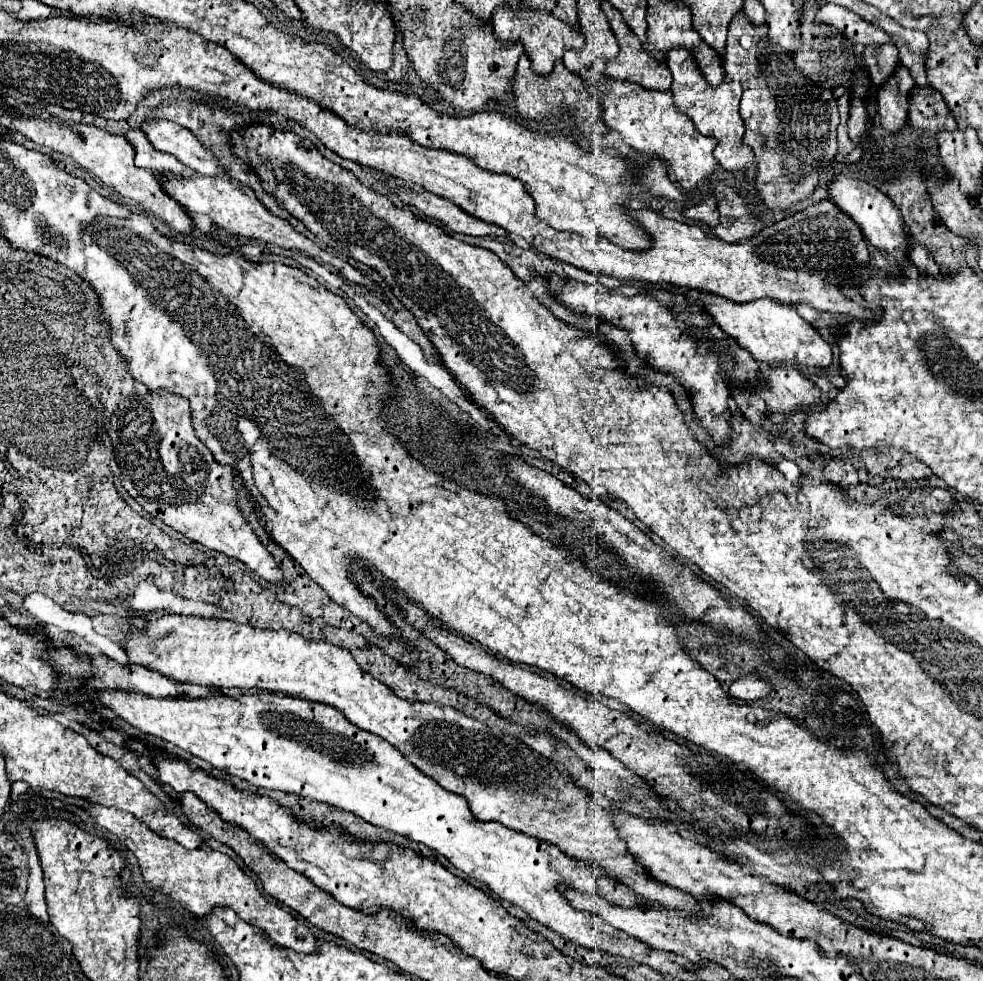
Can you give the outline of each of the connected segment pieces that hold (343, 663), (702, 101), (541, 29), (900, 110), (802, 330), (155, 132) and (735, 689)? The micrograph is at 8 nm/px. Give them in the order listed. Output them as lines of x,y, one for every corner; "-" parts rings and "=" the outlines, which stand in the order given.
162,613
160,617
152,617
152,619
146,615
142,617
142,621
144,623
140,627
134,625
126,633
126,639
122,645
128,655
128,665
146,667
150,671
156,671
180,683
196,683
204,687
268,689
268,691
288,693
288,695
306,695
306,699
310,701
328,703
340,709
356,727
370,731
382,737
384,741
388,741
416,769
432,777
446,791
466,797
470,803
470,811
476,819
498,821
506,825
508,829
514,829
534,839
556,845
564,855
576,861
584,861
588,865
600,865
606,873
616,877
622,885
634,889
644,899
664,905
666,909
682,909
690,915
702,909
702,905
692,895
652,881
652,877
648,877
648,873
626,851
624,841
618,837
612,825
610,809
602,807
600,801
590,799
588,791
576,787
566,771
554,769
554,763
550,759
546,759
544,755
538,755
528,745
522,747
522,743
518,743
514,737
502,731
494,731
486,727
484,723
458,713
452,707
440,707
440,705
420,703
420,701
410,703
406,699
396,697
392,689
372,679
370,673
362,671
360,665
348,653
348,649
328,645
328,643
308,641
302,635
296,635
284,629
264,631
264,629
256,629
252,625
240,625
234,621
202,619
202,617
188,617
188,615
176,615
176,613
=
672,49
672,53
668,53
666,63
674,79
670,91
674,95
676,109
680,113
686,113
702,135
714,137
718,141
718,147
714,149
714,157
728,173
740,173
746,181
752,181
756,175
756,161
754,161
752,149
742,143
744,121
738,113
742,87
738,83
724,83
718,87
710,87
704,81
702,73
696,69
692,53
688,53
686,49
=
500,9
500,13
496,13
496,21
492,21
492,27
494,27
496,39
502,45
522,43
526,57
532,61
532,71
542,77
552,73
554,63
562,59
566,49
574,49
574,51
584,49
582,33
574,31
568,23
556,19
552,13
536,13
536,17
524,17
524,13
520,13
520,9
516,9
516,13
508,13
508,9
506,11
=
900,65
900,73
896,73
896,77
892,77
892,81
888,81
888,85
884,85
884,89
878,91
876,95
876,101
880,103
878,115
886,131
898,133
906,125
912,89
914,89
914,81
908,69
=
716,297
716,301
704,299
704,305
708,305
708,313
712,313
722,331
728,333
730,337
736,337
740,345
748,349
758,363
766,363
772,367
778,367
780,363
790,363
790,365
802,363
814,369
826,369
832,363
830,345
810,323
806,323
798,315
794,307
780,305
768,299
740,305
734,301
724,301
724,297
=
154,119
144,123
142,131
158,151
174,155
178,161
192,167
198,175
206,177
218,175
220,169
218,157
210,149
206,149
190,129
180,127
166,119
=
753,673
744,674
730,687
732,697
744,701
754,701
767,696
772,690
770,681

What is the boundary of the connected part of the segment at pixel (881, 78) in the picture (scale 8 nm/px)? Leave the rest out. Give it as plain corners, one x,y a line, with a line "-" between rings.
866,45
864,49
864,65
868,65
868,75
872,83
880,89
898,69
900,57
896,45

